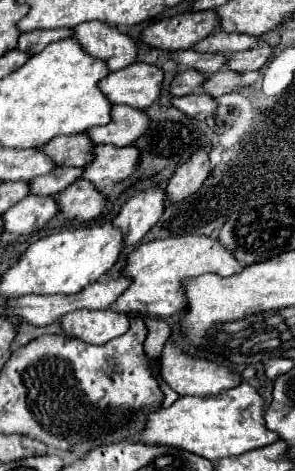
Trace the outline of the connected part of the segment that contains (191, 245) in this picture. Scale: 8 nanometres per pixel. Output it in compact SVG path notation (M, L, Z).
M182 235L170 237L160 241L148 241L138 245L128 255L126 275L132 279L130 287L118 297L116 309L120 313L140 313L140 315L154 315L154 317L170 317L186 309L184 297L184 283L192 277L200 277L204 273L218 273L218 275L234 275L240 273L246 263L240 263L228 247L224 247L218 239L204 237L204 235Z

